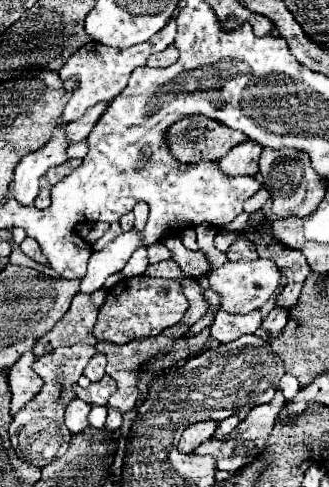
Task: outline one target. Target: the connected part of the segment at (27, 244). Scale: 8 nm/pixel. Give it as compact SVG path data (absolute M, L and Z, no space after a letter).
M25 239L21 245L21 251L27 255L27 257L31 257L31 259L35 259L35 261L39 261L39 263L47 263L47 257L41 253L41 247L39 247L39 243L35 241L35 239Z

